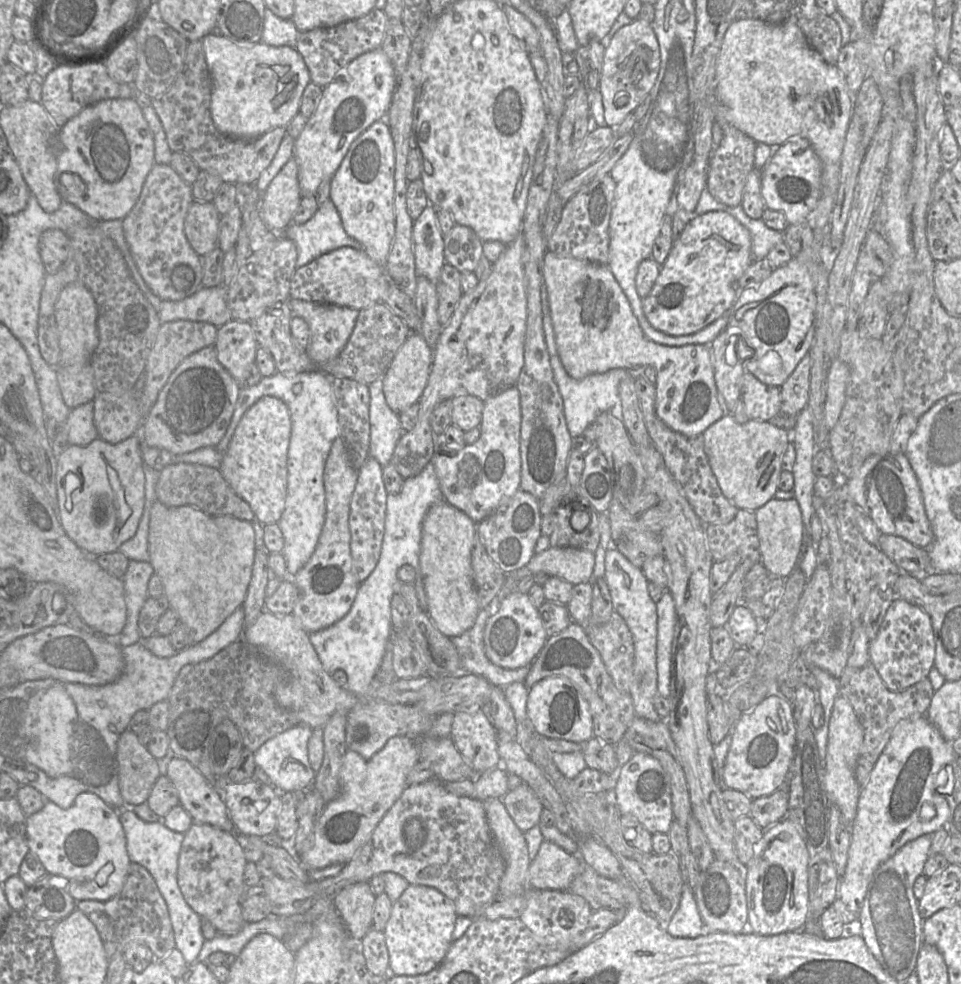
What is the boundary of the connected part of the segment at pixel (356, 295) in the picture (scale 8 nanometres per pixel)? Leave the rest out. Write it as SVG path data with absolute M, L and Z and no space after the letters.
M362 246L361 249L341 247L297 268L291 280L290 298L362 310L375 303L383 302L391 283L393 281L384 267L373 261Z

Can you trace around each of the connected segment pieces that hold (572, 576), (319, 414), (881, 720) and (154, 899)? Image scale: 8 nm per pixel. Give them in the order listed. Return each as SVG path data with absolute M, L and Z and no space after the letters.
M549 547L536 553L524 567L507 573L505 582L498 592L495 605L513 592L518 582L528 576L544 572L550 577L558 577L572 585L591 582L595 565L595 554L573 547Z
M319 369L296 374L283 374L276 371L272 376L262 377L257 385L251 387L245 385L241 387L235 410L230 421L231 426L225 439L219 446L218 451L223 455L245 412L263 396L274 396L281 399L288 406L291 417L291 436L287 459L287 497L285 509L277 525L284 537L282 553L286 561L287 571L290 576L294 576L309 561L314 553L326 519L324 468L334 440L340 437L340 426L333 394L332 378Z
M871 662L860 668L846 666L838 678L838 687L839 694L849 701L863 729L863 744L855 768L856 781L862 788L895 727L901 721L925 717L935 691L927 677L903 692L893 692L886 687Z
M131 862L125 884L120 893L107 901L83 900L76 903L76 909L84 913L96 927L107 957L110 959L116 952L123 951L127 944L138 942L146 945L155 959L162 959L175 948L174 932L168 908L152 875L142 865Z

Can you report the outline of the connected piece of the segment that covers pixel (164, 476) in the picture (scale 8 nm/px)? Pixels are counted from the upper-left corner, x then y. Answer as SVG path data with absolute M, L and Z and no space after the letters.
M190 463L168 465L159 472L155 492L157 500L167 507L190 505L211 516L233 516L249 522L255 517L249 504L232 490L220 470L209 466Z

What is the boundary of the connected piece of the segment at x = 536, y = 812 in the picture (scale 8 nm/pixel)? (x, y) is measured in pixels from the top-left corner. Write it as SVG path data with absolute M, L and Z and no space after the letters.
M526 783L508 791L502 802L522 832L539 825L544 807L535 792Z

